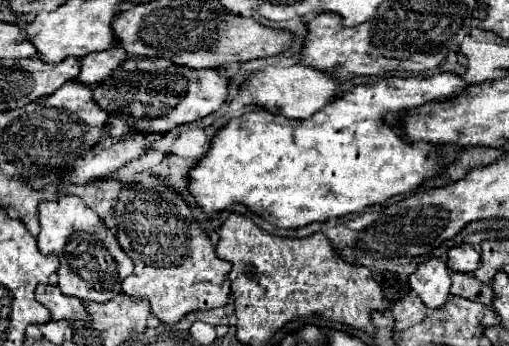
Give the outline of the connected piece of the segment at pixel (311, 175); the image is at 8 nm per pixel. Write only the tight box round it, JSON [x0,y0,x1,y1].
[188,72,468,230]

